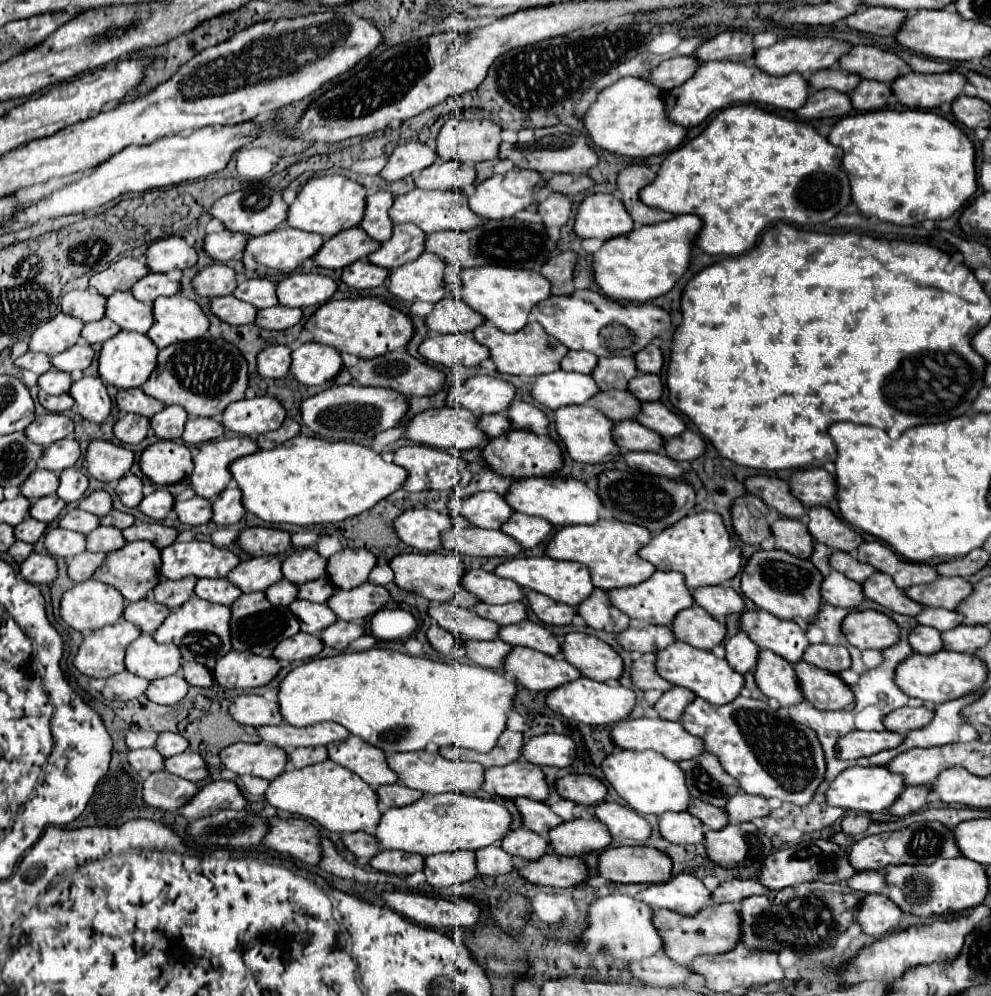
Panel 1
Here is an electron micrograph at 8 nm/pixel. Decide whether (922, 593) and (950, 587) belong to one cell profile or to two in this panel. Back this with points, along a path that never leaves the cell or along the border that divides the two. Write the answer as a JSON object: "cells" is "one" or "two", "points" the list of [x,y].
{"cells":"one","points":[[936,586]]}

